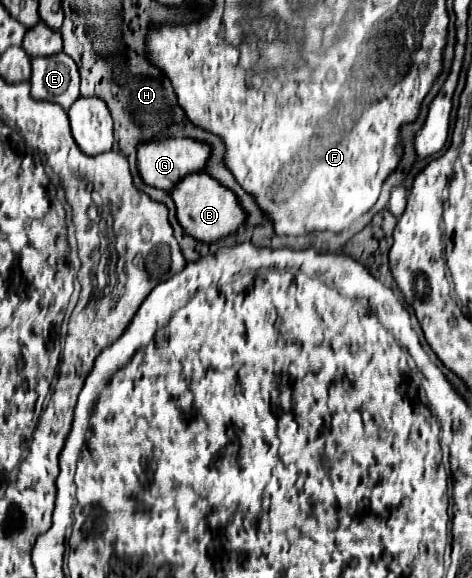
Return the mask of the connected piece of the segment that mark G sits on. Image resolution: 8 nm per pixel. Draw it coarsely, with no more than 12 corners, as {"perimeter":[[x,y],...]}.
{"perimeter":[[192,138],[138,146],[146,184],[174,190],[206,170],[212,148]]}

